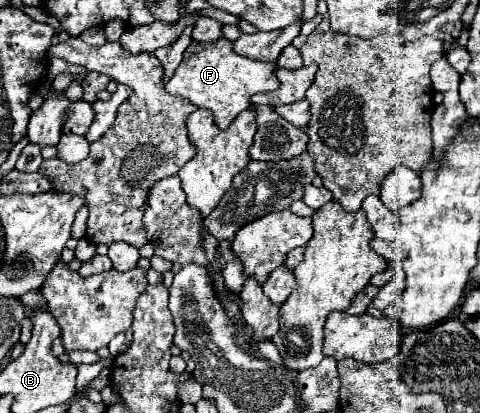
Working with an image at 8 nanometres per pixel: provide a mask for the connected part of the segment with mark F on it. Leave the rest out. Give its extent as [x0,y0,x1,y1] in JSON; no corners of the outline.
[164,38,278,130]

